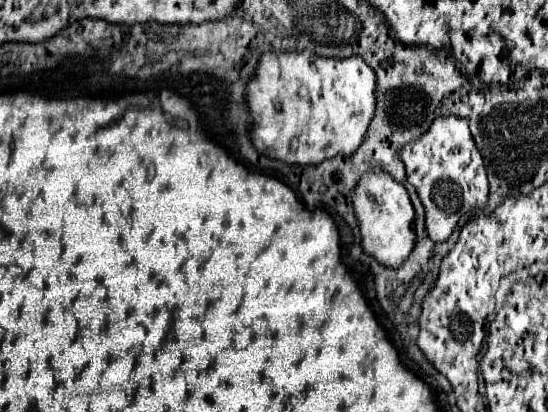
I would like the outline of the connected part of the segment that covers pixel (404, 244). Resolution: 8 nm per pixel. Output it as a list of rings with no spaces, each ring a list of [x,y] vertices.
[[[385,172],[365,174],[359,180],[357,192],[353,196],[353,204],[355,204],[357,220],[361,222],[365,252],[369,252],[379,264],[397,270],[413,252],[417,240],[415,226],[413,226],[415,210],[407,190]]]

